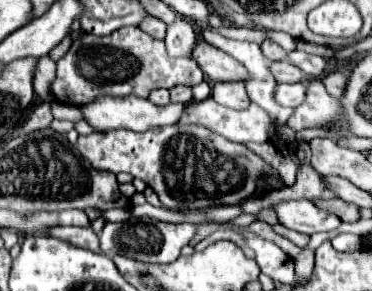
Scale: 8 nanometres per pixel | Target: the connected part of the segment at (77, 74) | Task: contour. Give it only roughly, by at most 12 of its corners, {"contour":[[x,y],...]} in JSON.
{"contour":[[139,27],[81,35],[51,91],[67,105],[97,95],[149,97],[205,79],[191,57]]}

